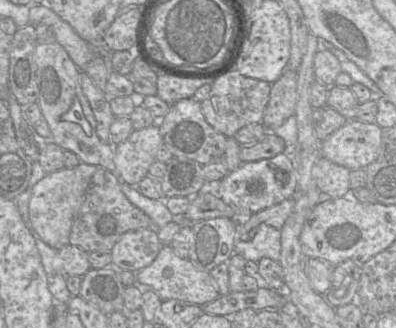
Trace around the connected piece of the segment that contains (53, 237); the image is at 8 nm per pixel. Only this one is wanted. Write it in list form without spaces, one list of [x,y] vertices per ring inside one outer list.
[[[79,163],[73,168],[64,167],[48,173],[33,187],[29,202],[29,215],[33,228],[41,239],[55,249],[70,243],[69,236],[73,220],[77,215],[92,175],[98,166]]]

